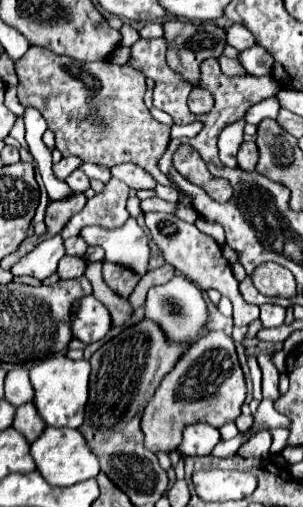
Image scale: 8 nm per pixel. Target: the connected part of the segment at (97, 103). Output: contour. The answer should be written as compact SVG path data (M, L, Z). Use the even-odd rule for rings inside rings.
M30 47L28 49L28 53L16 63L16 73L18 73L18 79L20 79L20 85L18 85L20 103L22 105L32 105L44 115L44 119L48 123L48 129L52 129L54 135L56 135L56 147L60 149L62 157L74 155L74 157L80 157L86 163L112 167L110 169L112 177L124 181L130 189L154 189L156 183L174 187L180 195L180 203L190 207L190 209L194 207L192 197L188 193L180 193L180 189L158 167L158 155L160 155L162 147L168 145L170 127L158 123L150 115L150 111L146 109L146 105L142 101L144 91L146 91L144 75L140 75L138 71L134 71L128 65L116 65L116 63L110 63L110 61L78 63L76 65L70 57L56 55L50 49L40 49L40 47Z

